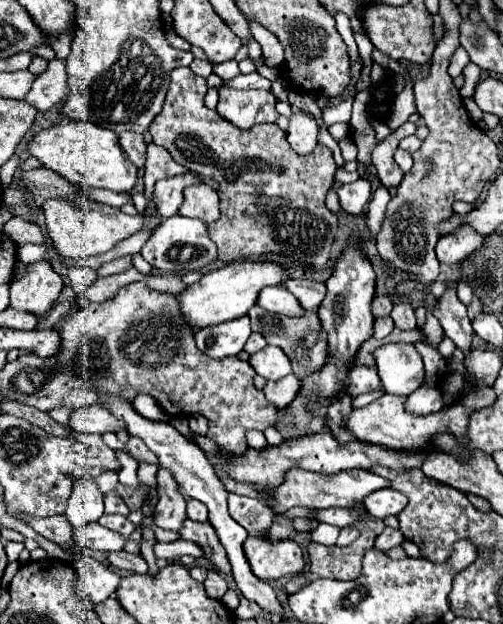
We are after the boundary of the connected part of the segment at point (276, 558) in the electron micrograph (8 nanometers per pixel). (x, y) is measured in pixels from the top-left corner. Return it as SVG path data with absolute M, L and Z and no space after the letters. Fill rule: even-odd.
M257 533L245 539L243 549L253 567L253 573L263 581L297 575L305 567L303 551L299 543L291 539L271 541L265 537L265 533Z

